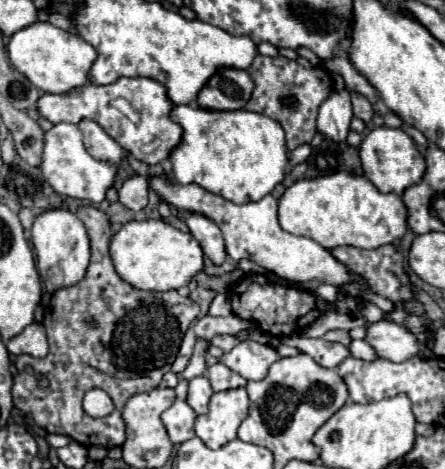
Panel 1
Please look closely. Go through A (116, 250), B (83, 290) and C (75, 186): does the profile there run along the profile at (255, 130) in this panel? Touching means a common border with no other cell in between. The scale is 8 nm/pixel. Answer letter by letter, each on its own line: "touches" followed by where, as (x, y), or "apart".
A: apart
B: apart
C: apart

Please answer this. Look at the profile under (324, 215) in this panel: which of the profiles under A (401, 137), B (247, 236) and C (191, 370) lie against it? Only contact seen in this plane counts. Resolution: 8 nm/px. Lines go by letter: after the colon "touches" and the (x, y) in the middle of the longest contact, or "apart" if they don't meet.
A: touches (377, 187)
B: touches (294, 233)
C: apart

